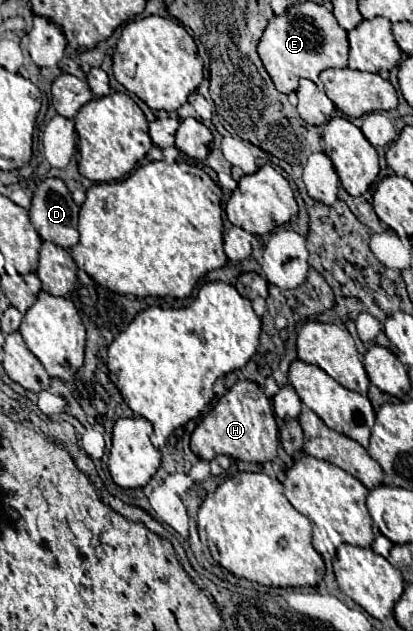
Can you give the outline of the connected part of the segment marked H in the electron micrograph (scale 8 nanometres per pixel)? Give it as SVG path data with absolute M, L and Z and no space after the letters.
M247 379L237 381L203 417L203 421L195 427L191 435L191 451L205 461L215 459L217 455L227 455L233 459L265 463L277 457L277 445L279 431L271 403L261 391L261 387Z

